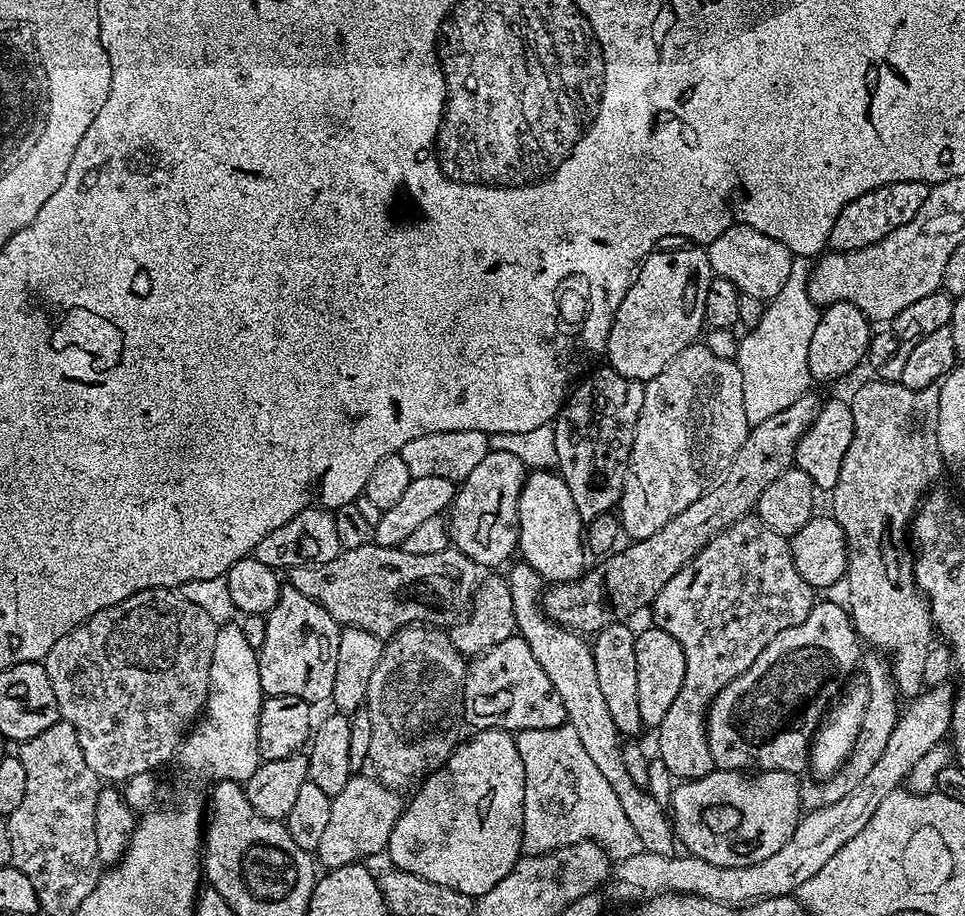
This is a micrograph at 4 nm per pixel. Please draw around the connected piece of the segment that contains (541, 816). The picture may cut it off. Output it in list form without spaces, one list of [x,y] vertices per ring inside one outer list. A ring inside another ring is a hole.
[[[567,722],[561,728],[550,730],[526,730],[515,733],[518,758],[522,758],[524,771],[524,813],[522,814],[522,842],[520,847],[525,856],[541,856],[555,848],[565,848],[583,840],[604,845],[609,857],[623,858],[642,851],[638,834],[626,818],[618,794],[602,778],[598,766],[588,757],[574,726]]]

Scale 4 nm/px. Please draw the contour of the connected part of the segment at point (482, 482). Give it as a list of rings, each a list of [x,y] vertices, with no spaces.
[[[506,450],[497,452],[488,451],[486,458],[470,474],[470,478],[459,481],[456,489],[456,497],[452,499],[450,511],[447,513],[448,535],[451,547],[456,548],[466,558],[470,558],[484,570],[496,570],[499,564],[507,565],[513,559],[514,553],[518,548],[518,521],[516,519],[516,507],[518,498],[524,489],[524,477],[526,469],[514,454],[506,454]]]

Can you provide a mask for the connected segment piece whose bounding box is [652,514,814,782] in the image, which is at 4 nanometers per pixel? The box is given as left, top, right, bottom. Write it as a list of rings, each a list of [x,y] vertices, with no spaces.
[[[755,514],[743,516],[738,522],[731,524],[726,530],[722,530],[710,543],[705,546],[697,556],[691,560],[686,566],[674,574],[666,586],[659,591],[652,603],[652,611],[654,610],[653,625],[657,628],[664,629],[671,637],[674,637],[682,646],[683,653],[686,654],[686,675],[682,680],[682,687],[678,690],[678,698],[674,698],[674,702],[670,706],[670,710],[666,710],[666,718],[662,718],[660,727],[655,733],[656,744],[660,747],[658,759],[664,763],[666,770],[670,770],[670,774],[677,781],[697,780],[706,774],[717,771],[714,762],[714,754],[710,754],[710,742],[708,741],[708,707],[712,704],[712,699],[719,694],[726,686],[730,686],[730,682],[734,682],[734,678],[738,678],[738,674],[742,674],[746,670],[750,670],[754,658],[758,658],[758,654],[762,654],[762,650],[766,650],[766,646],[770,646],[770,642],[774,642],[774,638],[782,630],[786,630],[790,626],[798,626],[802,622],[806,622],[806,614],[810,614],[814,603],[814,589],[806,582],[806,578],[802,578],[802,574],[798,574],[798,570],[794,566],[794,558],[792,557],[791,543],[782,534],[774,534],[774,530],[770,530],[770,526],[766,526],[766,522],[762,522],[760,517]]]

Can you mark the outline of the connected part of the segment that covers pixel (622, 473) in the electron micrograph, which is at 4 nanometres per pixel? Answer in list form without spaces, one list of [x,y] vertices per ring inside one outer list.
[[[610,366],[603,367],[593,376],[585,375],[569,391],[552,424],[558,475],[570,486],[574,506],[585,522],[619,505],[644,397],[641,381],[626,378]]]

